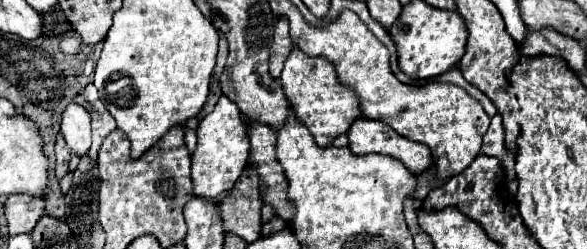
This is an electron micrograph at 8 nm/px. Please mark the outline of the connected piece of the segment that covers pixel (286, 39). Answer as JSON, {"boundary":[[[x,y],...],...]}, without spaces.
{"boundary":[[[280,17],[278,19],[278,25],[276,25],[276,31],[274,31],[274,43],[270,47],[270,75],[274,79],[280,79],[284,61],[290,55],[290,51],[294,49],[288,31],[290,31],[288,19],[286,17]]]}

